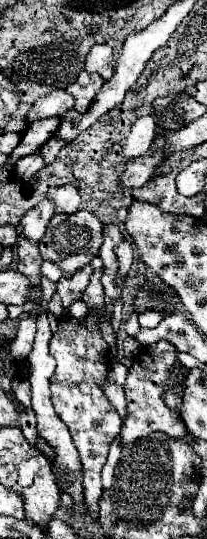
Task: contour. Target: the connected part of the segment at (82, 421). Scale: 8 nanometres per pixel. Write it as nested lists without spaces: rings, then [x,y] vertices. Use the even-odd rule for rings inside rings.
[[[104,225],[104,243],[100,247],[100,257],[104,261],[104,273],[102,273],[102,285],[106,293],[104,309],[94,309],[96,313],[88,313],[82,319],[66,317],[58,321],[58,329],[52,335],[50,341],[50,353],[56,359],[56,371],[50,377],[50,391],[52,401],[58,417],[68,425],[74,445],[82,459],[82,477],[84,477],[84,499],[88,507],[88,517],[92,521],[98,521],[98,501],[102,497],[102,483],[100,483],[100,471],[106,463],[110,443],[116,439],[122,427],[122,417],[116,413],[112,403],[106,399],[104,391],[100,389],[100,383],[106,377],[108,363],[110,363],[110,351],[108,345],[100,333],[102,317],[108,321],[112,319],[112,303],[122,299],[122,287],[116,285],[118,279],[118,257],[114,249],[124,241],[124,235],[116,225]]]

